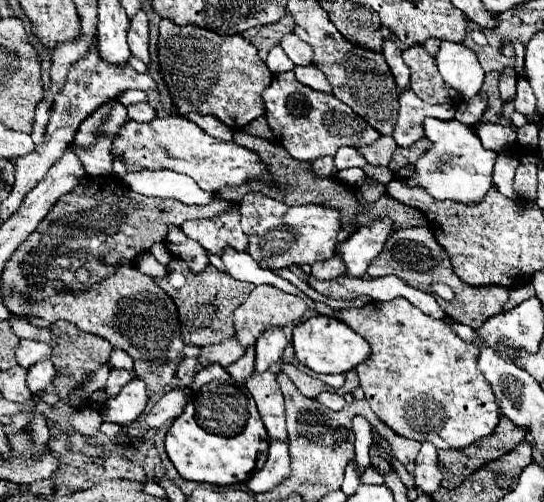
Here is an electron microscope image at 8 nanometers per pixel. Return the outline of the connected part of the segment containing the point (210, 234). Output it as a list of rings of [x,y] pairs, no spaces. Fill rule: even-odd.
[[[232,203],[232,209],[212,219],[192,219],[182,223],[182,231],[198,241],[208,253],[222,255],[226,247],[234,251],[246,251],[248,237],[240,227],[240,205]]]

